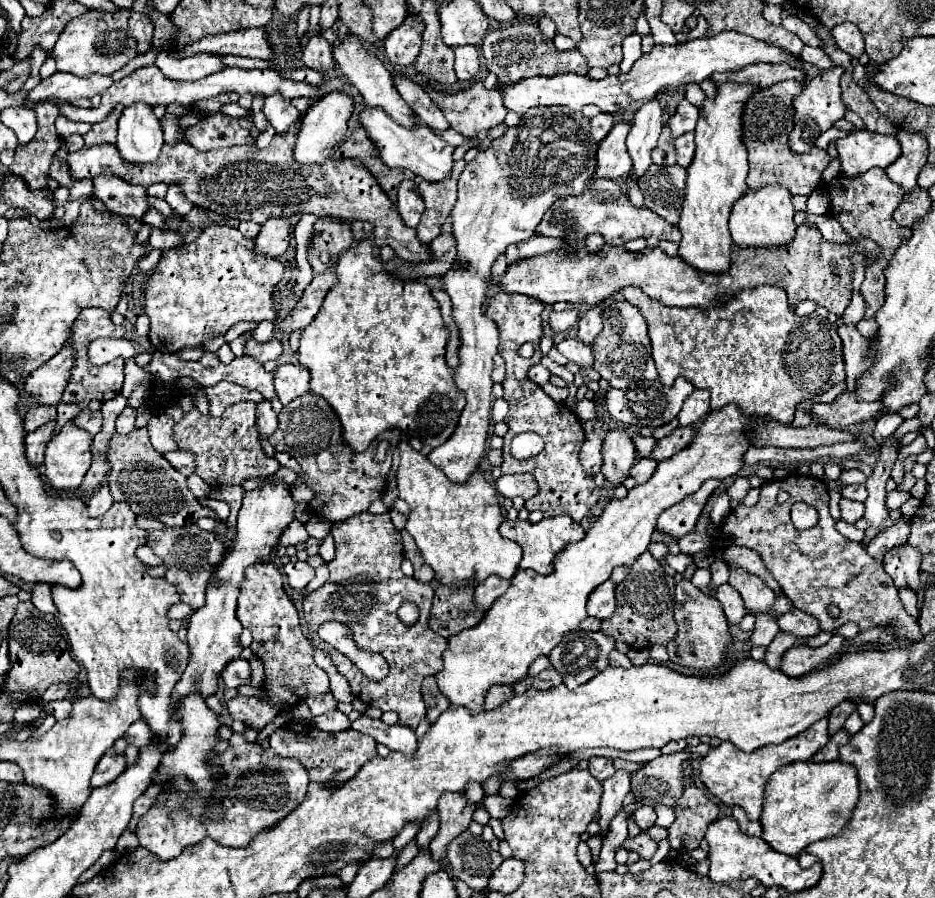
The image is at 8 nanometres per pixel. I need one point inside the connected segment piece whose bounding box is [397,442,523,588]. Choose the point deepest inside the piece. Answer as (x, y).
(456, 526)

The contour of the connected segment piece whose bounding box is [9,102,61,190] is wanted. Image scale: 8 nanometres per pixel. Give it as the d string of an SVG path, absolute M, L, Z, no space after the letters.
M39 102L33 110L37 114L39 130L29 144L17 146L15 162L9 166L9 170L11 174L21 176L31 190L37 190L37 188L49 190L47 170L49 170L53 154L61 146L59 136L55 132L57 110L53 102Z

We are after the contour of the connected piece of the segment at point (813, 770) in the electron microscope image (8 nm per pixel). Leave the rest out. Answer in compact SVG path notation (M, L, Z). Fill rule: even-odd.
M795 762L787 764L771 774L765 804L761 814L765 842L789 856L797 856L811 842L835 836L851 818L853 808L859 800L857 770L845 762Z

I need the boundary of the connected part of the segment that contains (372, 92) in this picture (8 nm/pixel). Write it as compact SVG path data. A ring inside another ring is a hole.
M345 38L341 44L333 46L333 58L339 66L339 70L343 72L343 76L361 92L363 100L367 106L379 106L383 108L397 124L401 126L409 126L409 128L415 128L411 116L413 116L413 110L403 102L403 98L399 96L399 92L395 90L393 86L393 80L391 80L391 74L387 72L387 68L383 66L383 62L379 58L375 58L371 52L367 52L365 46L359 44L357 38Z

